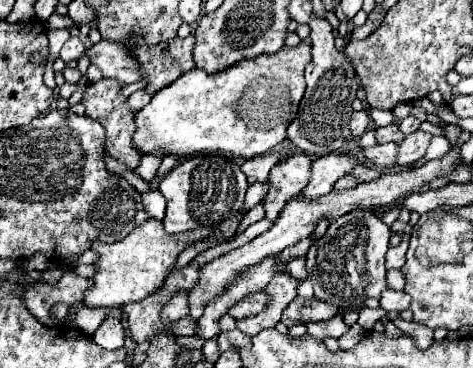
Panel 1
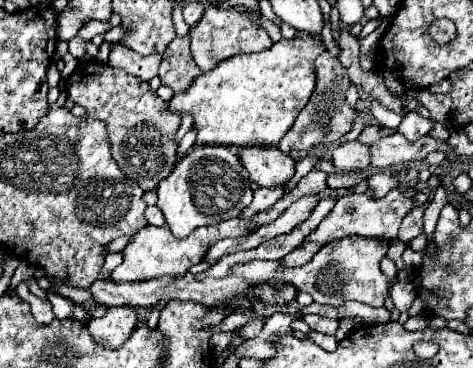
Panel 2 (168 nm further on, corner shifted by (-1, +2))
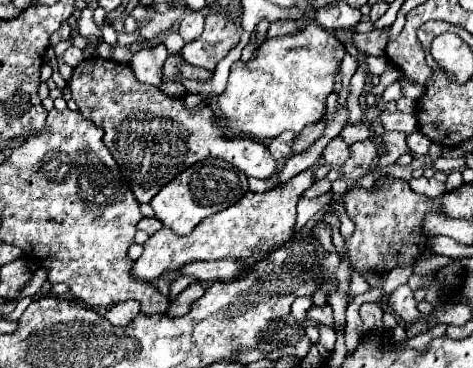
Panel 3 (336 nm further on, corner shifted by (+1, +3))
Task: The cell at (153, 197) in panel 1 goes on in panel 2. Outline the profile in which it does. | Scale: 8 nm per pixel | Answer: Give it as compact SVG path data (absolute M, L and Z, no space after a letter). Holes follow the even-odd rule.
M147 206L145 218L147 218L147 222L153 224L153 226L163 226L163 224L165 224L165 216L163 216L163 212L159 210L159 206Z

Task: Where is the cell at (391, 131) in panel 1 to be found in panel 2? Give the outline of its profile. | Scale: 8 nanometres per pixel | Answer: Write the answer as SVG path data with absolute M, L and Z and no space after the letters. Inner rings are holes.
M367 126L367 128L361 132L359 142L363 142L363 144L375 144L375 142L379 142L379 140L385 136L385 132L387 132L387 130L383 130L381 126Z

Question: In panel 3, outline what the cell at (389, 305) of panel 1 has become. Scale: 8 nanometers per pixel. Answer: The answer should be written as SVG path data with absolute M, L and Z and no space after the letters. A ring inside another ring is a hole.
M407 285L397 287L397 289L391 293L391 309L393 309L393 313L395 313L401 321L405 321L407 325L415 323L415 321L421 317L419 309L417 309L417 301L415 301L415 297L413 297L413 291L411 291Z

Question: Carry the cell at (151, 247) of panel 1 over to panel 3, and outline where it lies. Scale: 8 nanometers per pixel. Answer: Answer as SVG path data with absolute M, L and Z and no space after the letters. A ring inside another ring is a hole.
M307 169L293 179L263 191L263 193L245 193L237 205L231 205L229 209L223 209L221 213L207 217L201 221L201 225L185 237L175 235L169 227L163 227L155 235L151 235L145 243L143 255L133 265L133 275L141 281L153 283L165 269L177 269L177 265L187 265L189 261L211 261L211 259L247 259L249 255L261 251L267 253L271 249L277 249L285 241L289 241L295 233L295 221L297 221L297 201L299 197L313 185L313 169Z

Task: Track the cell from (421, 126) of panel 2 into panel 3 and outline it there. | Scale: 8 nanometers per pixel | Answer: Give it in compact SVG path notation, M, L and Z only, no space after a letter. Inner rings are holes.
M415 131L415 133L407 135L407 145L409 145L409 149L411 149L415 155L427 155L431 141L429 141L423 133Z

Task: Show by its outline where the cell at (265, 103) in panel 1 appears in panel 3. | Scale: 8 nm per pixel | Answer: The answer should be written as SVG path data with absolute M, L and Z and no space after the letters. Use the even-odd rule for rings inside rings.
M307 25L303 31L299 31L293 37L277 37L267 39L257 49L257 59L251 59L247 63L237 61L231 67L229 81L225 87L225 93L219 95L219 109L227 119L227 127L245 133L245 137L257 137L257 139L273 139L283 131L301 133L305 125L319 123L325 117L327 109L327 97L335 91L335 73L345 57L343 43L329 31L321 29L319 25Z

